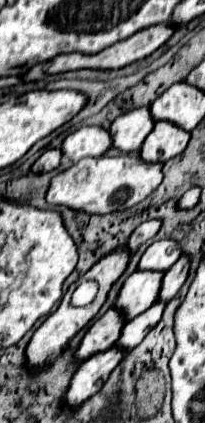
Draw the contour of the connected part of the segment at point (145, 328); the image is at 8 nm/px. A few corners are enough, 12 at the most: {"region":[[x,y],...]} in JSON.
{"region":[[166,303],[130,319],[116,345],[132,349],[162,319]]}

